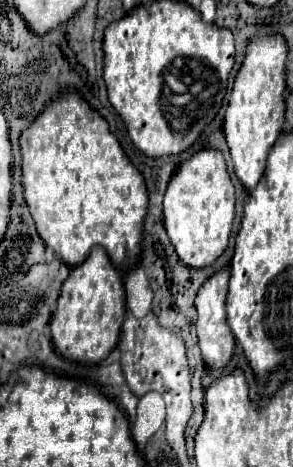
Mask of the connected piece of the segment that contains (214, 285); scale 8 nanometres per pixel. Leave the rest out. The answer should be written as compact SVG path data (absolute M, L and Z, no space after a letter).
M219 270L215 276L211 276L199 290L195 306L199 312L199 318L195 322L197 328L197 340L199 340L199 350L203 354L203 362L207 368L213 370L221 370L229 364L231 356L233 356L233 348L235 348L235 340L233 334L225 322L225 298L227 298L227 278L229 278L229 270Z

